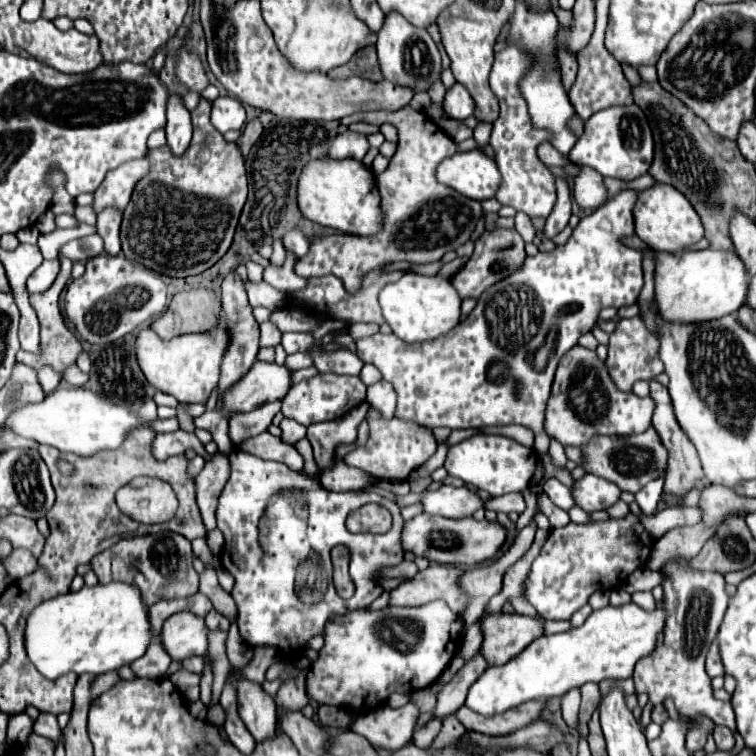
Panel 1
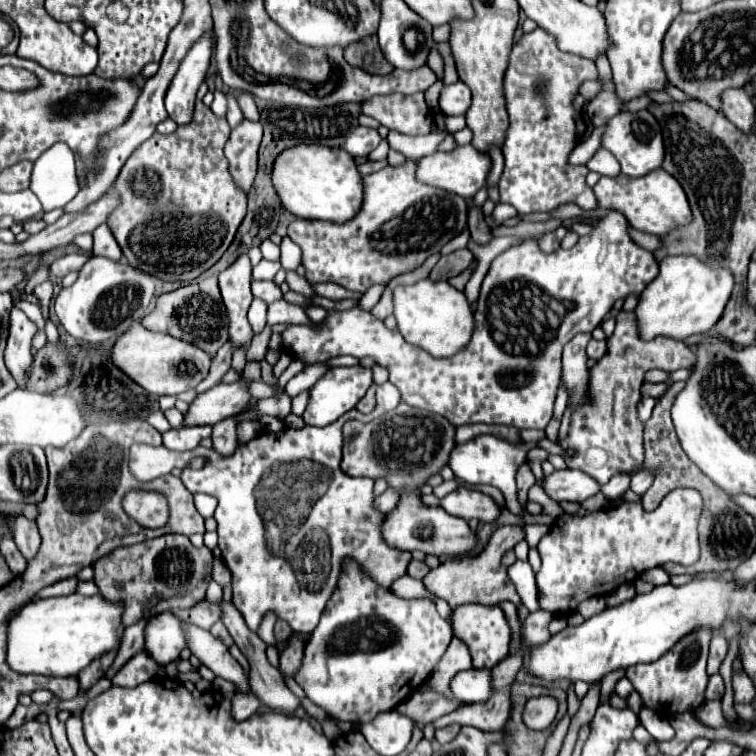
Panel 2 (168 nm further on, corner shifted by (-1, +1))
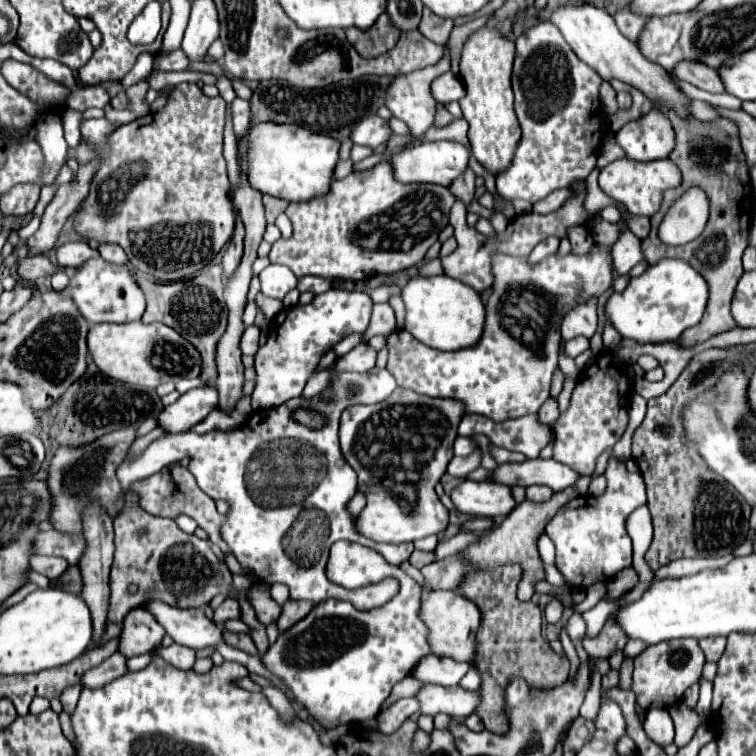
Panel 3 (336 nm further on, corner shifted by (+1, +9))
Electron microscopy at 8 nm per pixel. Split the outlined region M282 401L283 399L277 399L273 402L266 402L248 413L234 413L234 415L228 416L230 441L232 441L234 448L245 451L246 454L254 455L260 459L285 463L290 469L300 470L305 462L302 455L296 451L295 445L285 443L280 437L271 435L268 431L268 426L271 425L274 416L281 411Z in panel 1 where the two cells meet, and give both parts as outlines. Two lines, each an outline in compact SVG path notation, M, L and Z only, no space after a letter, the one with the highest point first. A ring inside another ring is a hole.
M277 399L273 402L266 402L248 413L234 413L234 415L228 416L229 435L233 447L237 448L242 440L250 439L250 437L267 431L274 416L281 411L282 401L283 399Z
M268 430L250 439L242 440L242 443L237 445L237 449L260 459L285 463L290 469L300 470L305 463L302 455L296 451L295 445L285 443L280 437L271 435Z

